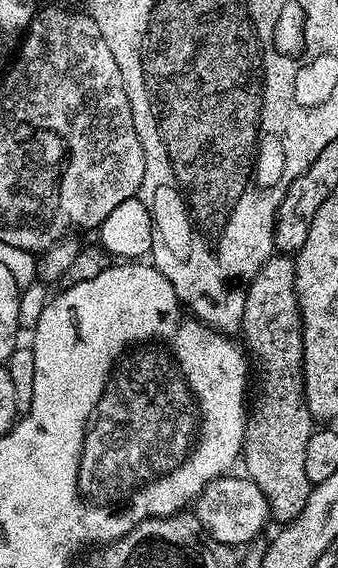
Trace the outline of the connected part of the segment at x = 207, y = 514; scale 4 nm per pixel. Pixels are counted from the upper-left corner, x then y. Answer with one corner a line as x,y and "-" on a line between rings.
229,473
210,481
210,485
206,485
206,489
202,489
196,499
194,514
215,539
240,549
243,548
243,543
248,543
263,533
264,526
270,523
270,510
262,489
258,489
252,479
236,474

